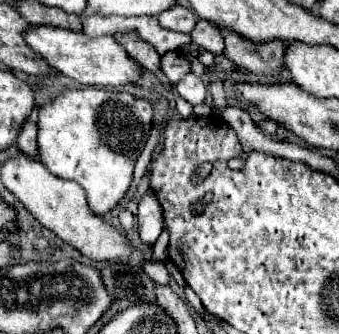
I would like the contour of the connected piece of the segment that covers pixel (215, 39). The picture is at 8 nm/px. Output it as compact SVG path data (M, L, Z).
M198 20L196 28L192 30L190 36L192 36L194 44L198 44L200 48L212 52L214 56L222 54L222 50L224 50L224 36L222 36L220 28L214 26L208 20Z

